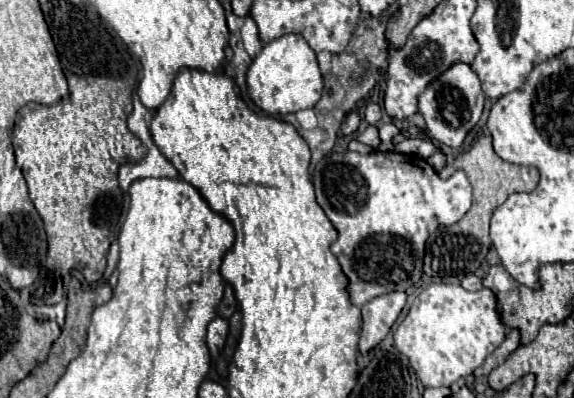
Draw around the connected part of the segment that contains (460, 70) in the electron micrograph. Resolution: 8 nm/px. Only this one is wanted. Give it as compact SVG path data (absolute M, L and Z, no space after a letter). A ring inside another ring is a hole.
M454 63L446 73L436 77L418 97L418 111L426 121L426 129L430 137L448 147L460 147L470 133L470 129L478 123L484 109L484 91L480 87L478 75L466 63Z

